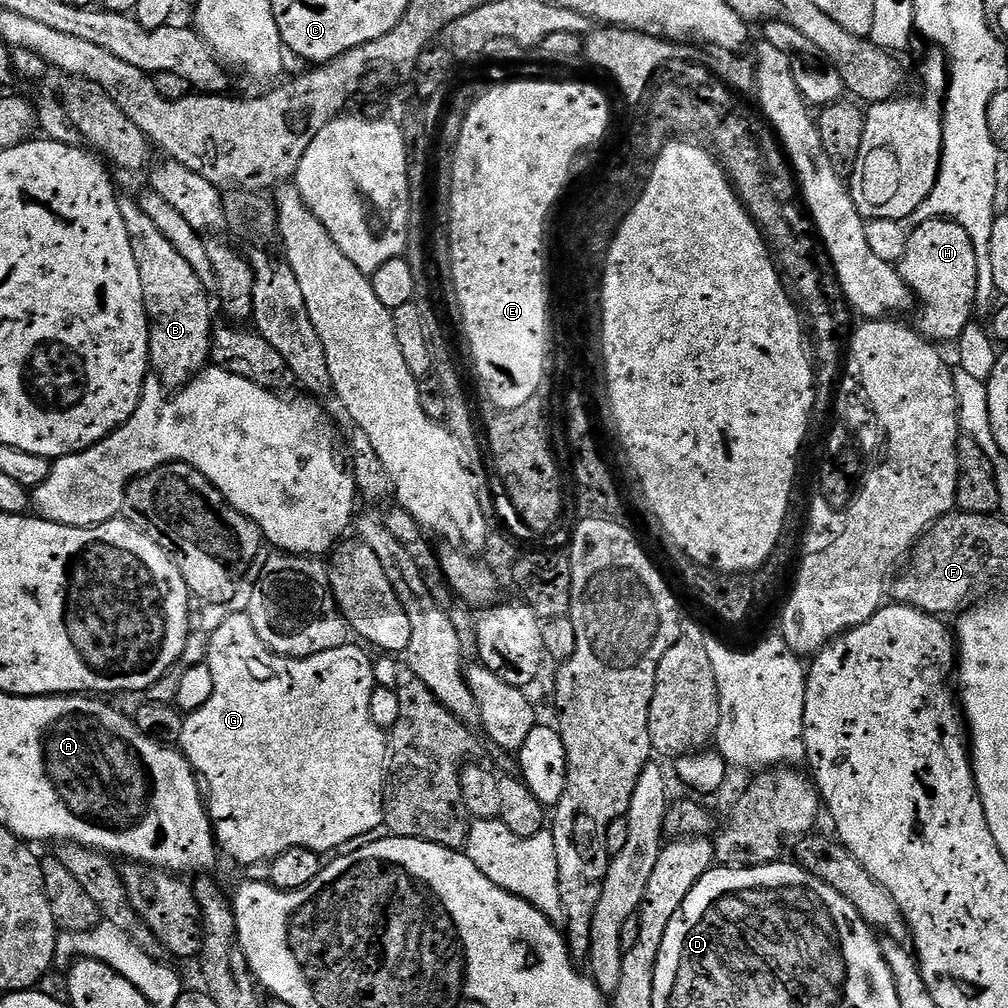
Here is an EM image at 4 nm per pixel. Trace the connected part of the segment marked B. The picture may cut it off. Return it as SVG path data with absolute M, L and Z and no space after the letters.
M120 194L117 195L116 201L118 202L118 210L122 214L122 222L126 226L126 234L130 234L130 250L134 250L134 262L138 262L138 279L142 281L142 298L144 299L146 314L148 315L148 358L155 375L159 376L160 383L164 385L165 389L179 390L190 383L193 376L203 372L209 363L212 354L212 329L214 327L212 308L214 312L214 304L210 299L209 289L205 288L203 282L198 278L198 274L194 274L193 268L190 267L190 262L186 262L186 258L182 258L182 254L178 254L178 250L174 250L174 246L170 246L169 240L162 235L162 230L158 230L158 226L154 226L154 221L147 214L142 214L142 206L139 199L135 195L124 196L124 194Z

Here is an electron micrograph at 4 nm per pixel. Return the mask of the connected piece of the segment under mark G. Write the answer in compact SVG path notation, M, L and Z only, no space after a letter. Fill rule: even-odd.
M243 611L228 614L222 626L209 635L207 665L210 674L214 674L214 694L198 710L184 716L184 725L178 745L179 751L192 766L193 772L202 781L206 789L206 807L212 817L212 831L219 851L224 852L232 860L240 864L260 864L270 862L278 854L291 848L309 848L321 854L335 853L361 838L368 838L384 822L384 782L388 766L388 736L385 729L374 726L374 718L370 718L370 694L377 687L373 657L363 652L363 647L355 648L348 642L341 643L339 648L331 648L325 652L315 652L313 656L279 656L271 652L258 638L258 630L250 622Z

